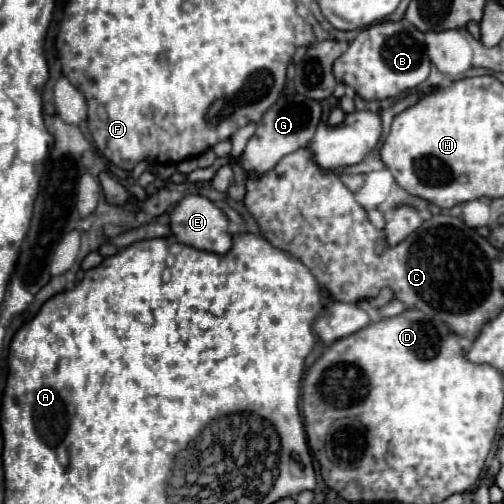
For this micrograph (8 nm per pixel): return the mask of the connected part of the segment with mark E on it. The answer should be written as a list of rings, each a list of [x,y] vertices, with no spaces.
[[[193,194],[193,196],[185,196],[173,210],[171,210],[171,230],[175,240],[199,248],[199,250],[207,250],[207,252],[215,252],[215,254],[227,254],[233,246],[233,232],[229,230],[229,218],[225,216],[225,212],[215,206],[209,198]]]

